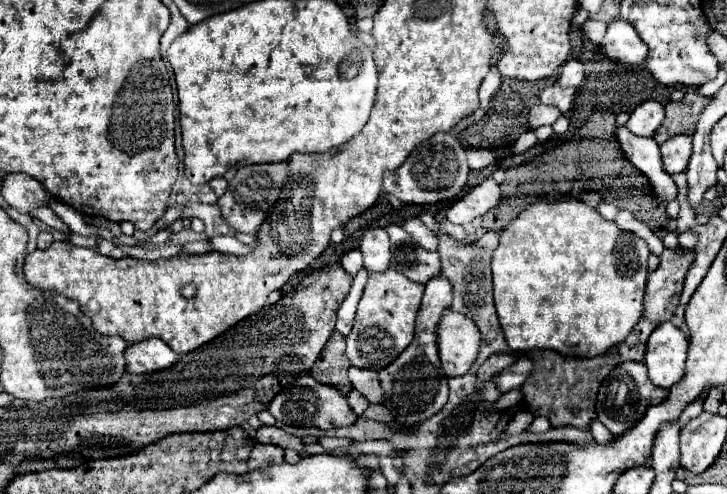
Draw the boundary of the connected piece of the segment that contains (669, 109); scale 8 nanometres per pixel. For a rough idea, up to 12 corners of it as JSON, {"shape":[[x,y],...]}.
{"shape":[[686,92],[666,104],[666,118],[654,140],[692,136],[710,98]]}

